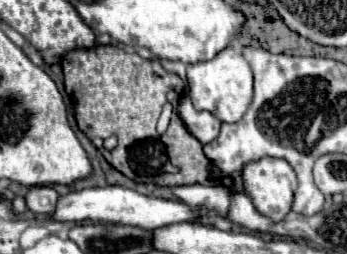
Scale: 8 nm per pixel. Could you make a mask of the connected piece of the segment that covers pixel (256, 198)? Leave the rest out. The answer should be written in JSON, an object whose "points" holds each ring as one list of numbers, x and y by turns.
{"points":[[262,158,248,162,242,170,242,180,246,196,250,196,262,216,274,222,284,220,292,208,296,190,296,174,288,168,286,160]]}

